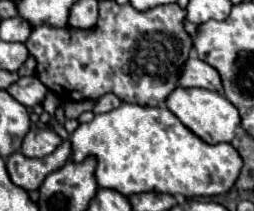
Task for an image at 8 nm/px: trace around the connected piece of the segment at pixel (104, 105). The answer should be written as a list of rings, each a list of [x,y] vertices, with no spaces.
[[[108,93],[108,95],[104,95],[104,97],[100,97],[98,101],[96,101],[96,105],[94,105],[94,113],[108,113],[108,111],[112,111],[112,109],[118,109],[122,105],[122,101],[116,97],[116,95],[112,95],[112,93]]]

